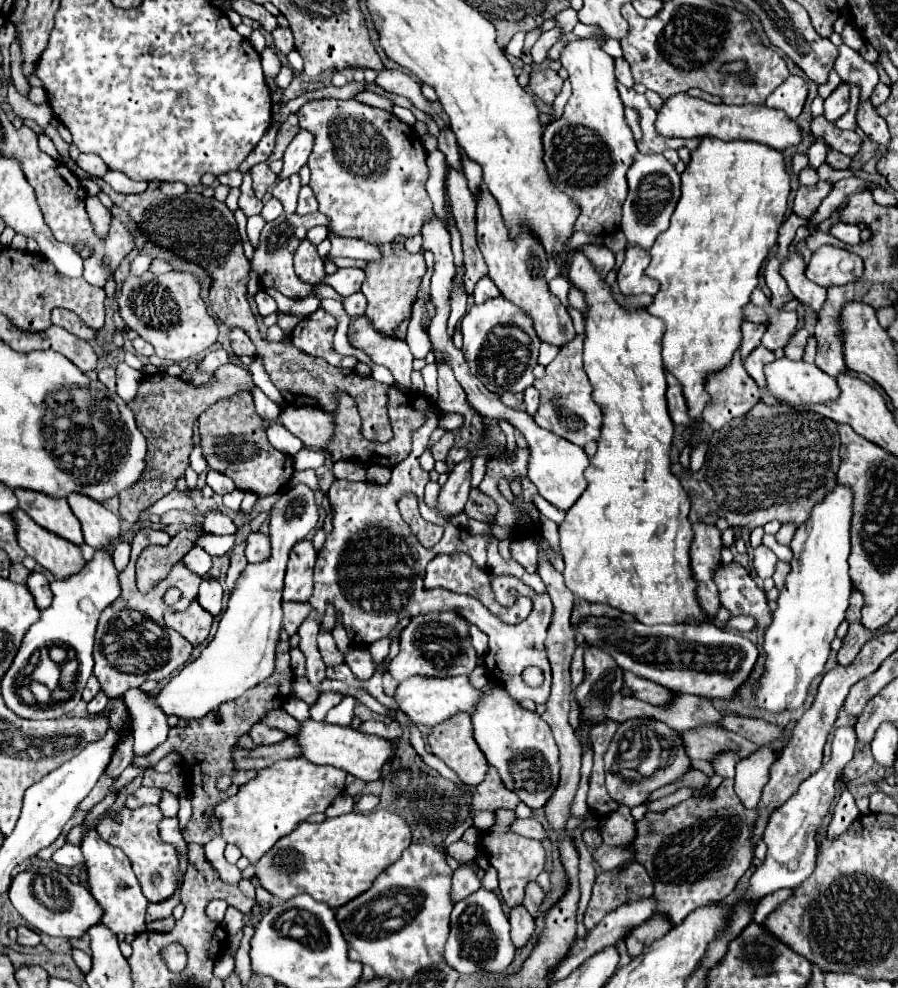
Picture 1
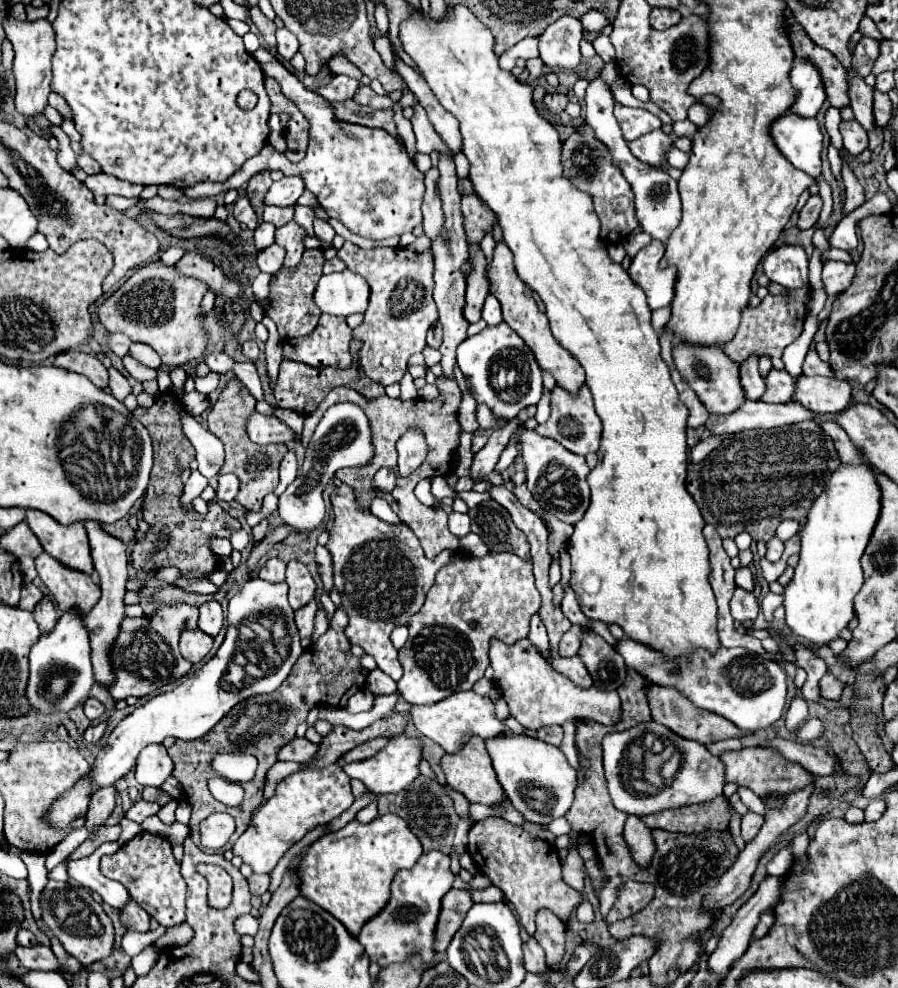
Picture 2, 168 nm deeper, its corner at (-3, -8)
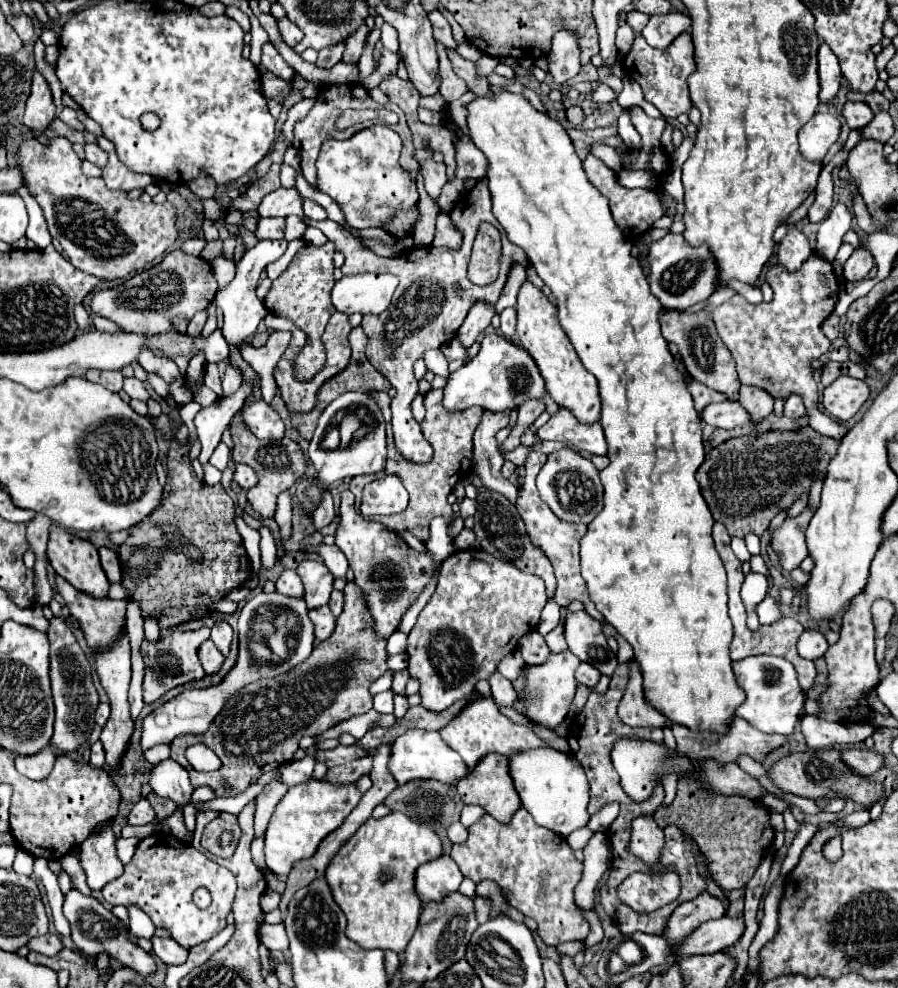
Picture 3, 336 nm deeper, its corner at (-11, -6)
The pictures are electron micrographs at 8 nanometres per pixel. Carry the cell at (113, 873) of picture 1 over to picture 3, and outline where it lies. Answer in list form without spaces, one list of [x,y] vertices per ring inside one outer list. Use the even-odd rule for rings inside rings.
[[[153,936],[153,952],[165,962],[165,964],[183,964],[187,960],[187,948],[179,946],[173,938],[159,938]]]

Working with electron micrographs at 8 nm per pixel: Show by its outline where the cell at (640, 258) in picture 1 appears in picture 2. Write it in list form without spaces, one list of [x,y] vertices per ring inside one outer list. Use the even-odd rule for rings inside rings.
[[[653,240],[643,250],[639,250],[629,266],[629,276],[637,286],[643,288],[651,310],[669,306],[675,294],[675,266],[659,268],[663,254],[665,244]]]

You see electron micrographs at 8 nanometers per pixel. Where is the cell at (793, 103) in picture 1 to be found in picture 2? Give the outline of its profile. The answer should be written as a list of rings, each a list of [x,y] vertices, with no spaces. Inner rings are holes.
[[[807,60],[797,62],[791,70],[791,84],[799,90],[799,96],[797,96],[791,112],[805,116],[805,118],[817,116],[819,108],[823,106],[823,102],[827,98],[817,66]]]

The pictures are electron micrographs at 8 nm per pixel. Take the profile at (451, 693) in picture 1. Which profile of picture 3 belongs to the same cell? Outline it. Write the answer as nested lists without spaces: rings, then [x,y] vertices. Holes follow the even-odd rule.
[[[477,696],[473,702],[469,702],[451,720],[451,724],[447,724],[447,728],[443,726],[439,730],[439,734],[445,740],[445,744],[449,744],[455,752],[459,752],[459,756],[463,758],[463,762],[469,768],[473,768],[477,764],[477,760],[481,760],[489,752],[497,752],[497,754],[509,756],[511,752],[523,752],[523,750],[545,746],[543,740],[531,728],[515,724],[507,716],[503,716],[499,712],[499,708],[497,708],[497,704],[493,702],[493,698],[487,698],[487,696]]]

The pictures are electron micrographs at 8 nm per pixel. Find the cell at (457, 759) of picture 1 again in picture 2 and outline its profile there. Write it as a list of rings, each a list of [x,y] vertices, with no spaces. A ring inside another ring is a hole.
[[[471,736],[471,740],[463,746],[461,752],[443,756],[441,766],[443,766],[443,772],[447,776],[447,786],[461,792],[469,802],[479,802],[485,806],[497,806],[503,802],[505,792],[503,792],[501,784],[497,782],[497,776],[495,776],[495,770],[491,766],[491,758],[489,758],[489,752],[485,748],[483,738]]]

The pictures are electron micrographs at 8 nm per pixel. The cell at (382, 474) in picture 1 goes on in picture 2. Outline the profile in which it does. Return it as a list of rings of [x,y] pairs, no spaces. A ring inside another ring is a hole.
[[[375,498],[375,500],[371,502],[371,512],[373,512],[377,518],[381,518],[383,522],[389,522],[389,524],[401,524],[401,520],[393,514],[393,510],[389,508],[389,504],[387,504],[385,500],[381,500],[381,498]]]

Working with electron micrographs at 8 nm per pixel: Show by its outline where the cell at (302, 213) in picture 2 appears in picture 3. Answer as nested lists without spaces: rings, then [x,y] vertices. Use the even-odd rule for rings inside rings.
[[[479,180],[451,210],[453,216],[453,228],[457,232],[461,232],[463,242],[459,250],[453,248],[435,248],[435,246],[427,246],[427,248],[411,248],[411,250],[403,250],[401,254],[393,256],[393,258],[383,258],[377,256],[371,248],[363,246],[351,232],[347,232],[345,228],[341,228],[337,222],[333,220],[309,220],[305,218],[307,226],[319,228],[333,244],[339,252],[345,254],[345,264],[341,266],[341,272],[347,274],[357,274],[357,272],[389,272],[395,274],[399,278],[399,286],[395,290],[393,302],[389,304],[389,308],[381,314],[369,314],[363,316],[363,330],[369,338],[367,344],[367,358],[369,362],[395,386],[397,394],[391,402],[391,412],[393,412],[393,434],[395,434],[395,444],[399,448],[399,452],[417,464],[429,462],[433,456],[433,448],[431,444],[423,438],[421,426],[415,422],[413,414],[411,414],[411,400],[417,394],[417,378],[413,376],[413,364],[415,360],[419,360],[423,356],[423,352],[427,348],[439,348],[441,344],[449,342],[451,338],[455,338],[463,318],[467,316],[469,306],[475,300],[483,300],[489,304],[495,304],[501,288],[505,284],[507,272],[511,262],[521,262],[523,266],[527,264],[527,256],[523,250],[519,250],[515,244],[509,242],[507,234],[501,234],[503,240],[503,248],[501,248],[501,260],[499,260],[499,278],[487,286],[477,286],[473,282],[469,282],[467,278],[467,264],[469,264],[469,256],[471,256],[471,246],[477,234],[477,228],[481,222],[491,222],[497,230],[501,230],[501,224],[495,220],[493,212],[491,212],[491,194],[487,190],[487,180]],[[453,284],[459,284],[461,288],[465,288],[465,298],[457,296],[453,292]]]

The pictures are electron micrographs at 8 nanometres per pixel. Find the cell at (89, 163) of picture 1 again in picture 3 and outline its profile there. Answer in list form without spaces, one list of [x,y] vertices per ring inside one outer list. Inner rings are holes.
[[[85,144],[85,158],[99,168],[105,168],[107,164],[107,152],[103,152],[97,144]]]

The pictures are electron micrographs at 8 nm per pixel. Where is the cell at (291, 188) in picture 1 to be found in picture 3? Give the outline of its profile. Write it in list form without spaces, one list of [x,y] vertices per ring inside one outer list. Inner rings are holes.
[[[259,218],[259,226],[255,230],[257,238],[283,238],[283,232],[285,232],[285,218]]]

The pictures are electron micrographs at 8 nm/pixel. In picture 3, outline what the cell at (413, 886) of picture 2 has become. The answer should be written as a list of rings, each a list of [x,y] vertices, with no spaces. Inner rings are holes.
[[[443,854],[427,864],[421,864],[415,874],[415,892],[423,906],[429,902],[439,902],[447,894],[459,890],[463,874],[451,856]]]

